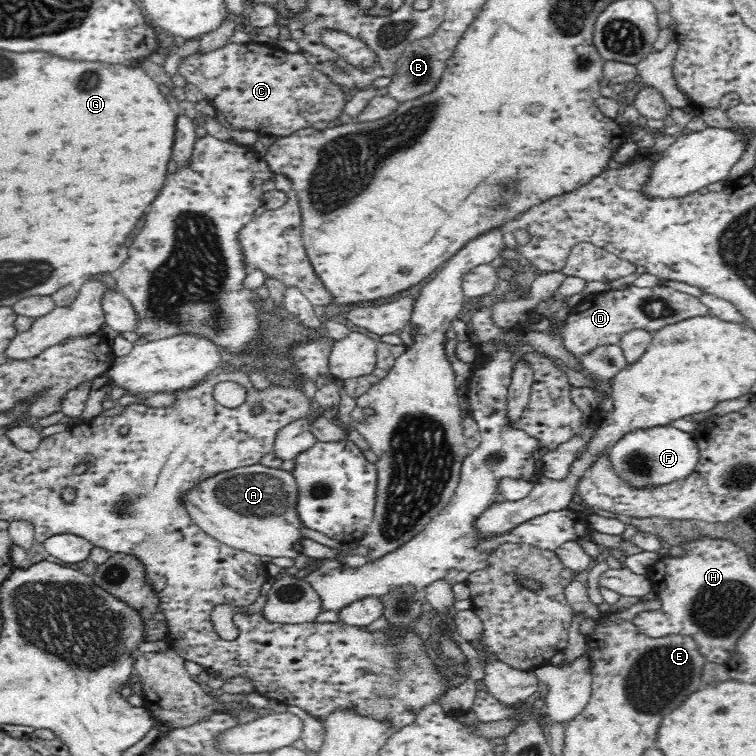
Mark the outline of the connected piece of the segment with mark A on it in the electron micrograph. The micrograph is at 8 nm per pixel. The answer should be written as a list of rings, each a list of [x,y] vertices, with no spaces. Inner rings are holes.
[[[258,463],[249,467],[237,468],[217,474],[215,477],[212,477],[211,480],[204,481],[202,485],[198,486],[198,488],[192,489],[191,492],[183,498],[183,502],[186,502],[187,511],[191,514],[191,519],[198,526],[200,526],[204,532],[207,532],[212,538],[215,538],[217,541],[231,546],[232,548],[244,550],[250,554],[255,554],[259,557],[272,556],[272,558],[280,558],[280,556],[286,556],[286,558],[293,558],[296,560],[296,558],[300,558],[300,556],[302,556],[302,551],[298,552],[298,550],[294,550],[294,544],[300,544],[300,542],[304,540],[304,536],[302,536],[302,528],[305,526],[303,519],[299,517],[299,502],[297,501],[297,498],[299,496],[300,489],[295,479],[294,469],[280,470],[266,467]]]

